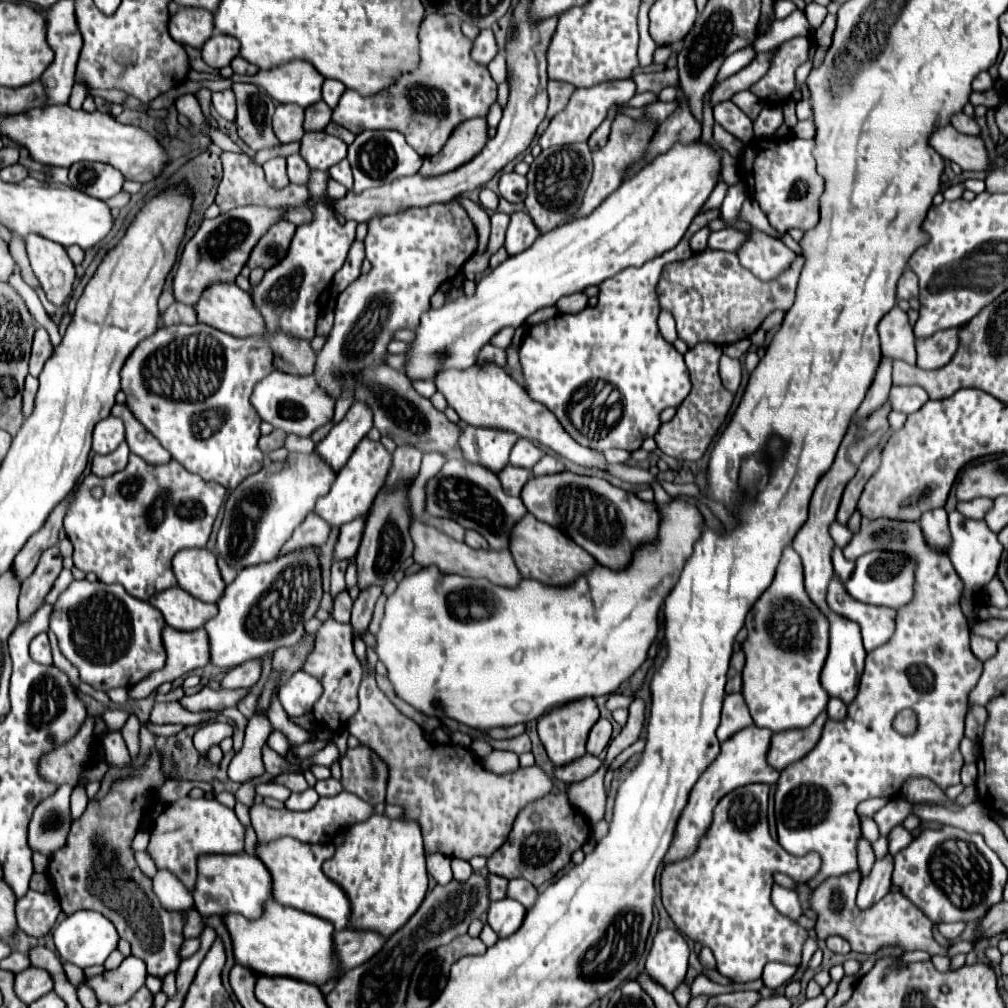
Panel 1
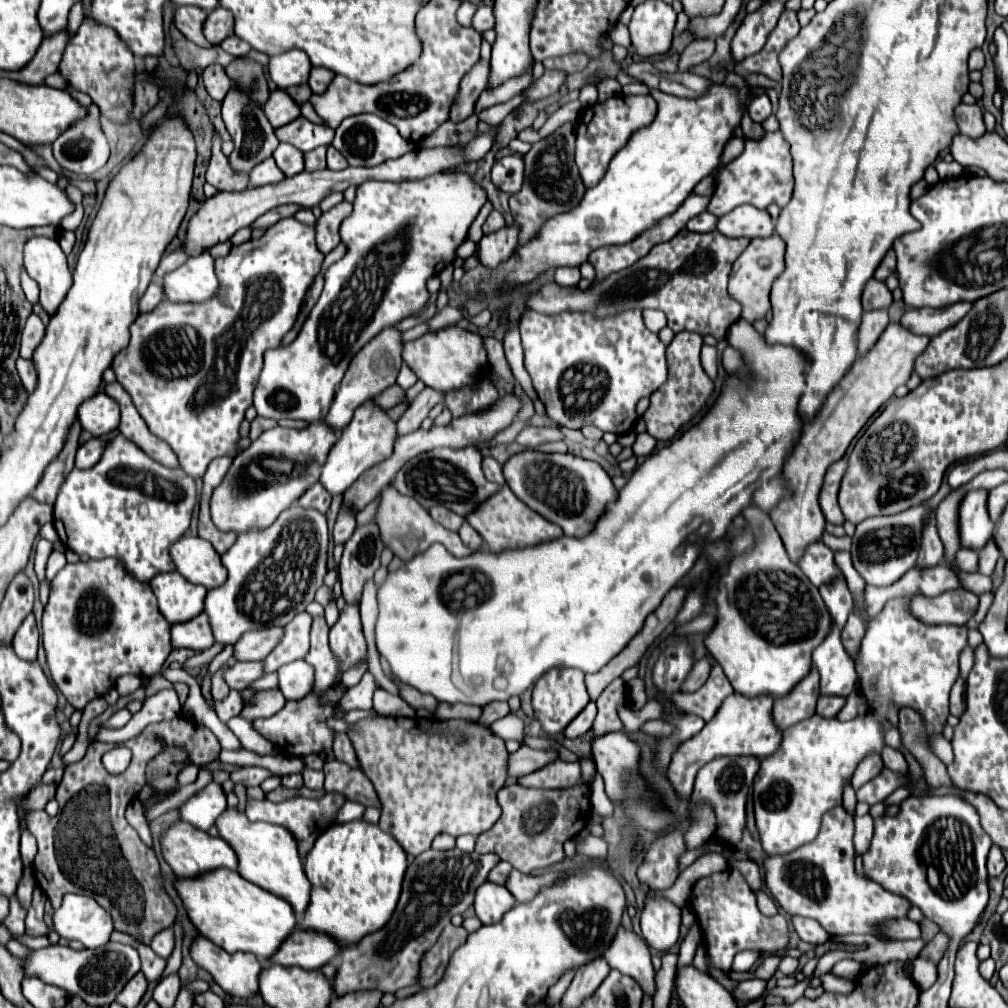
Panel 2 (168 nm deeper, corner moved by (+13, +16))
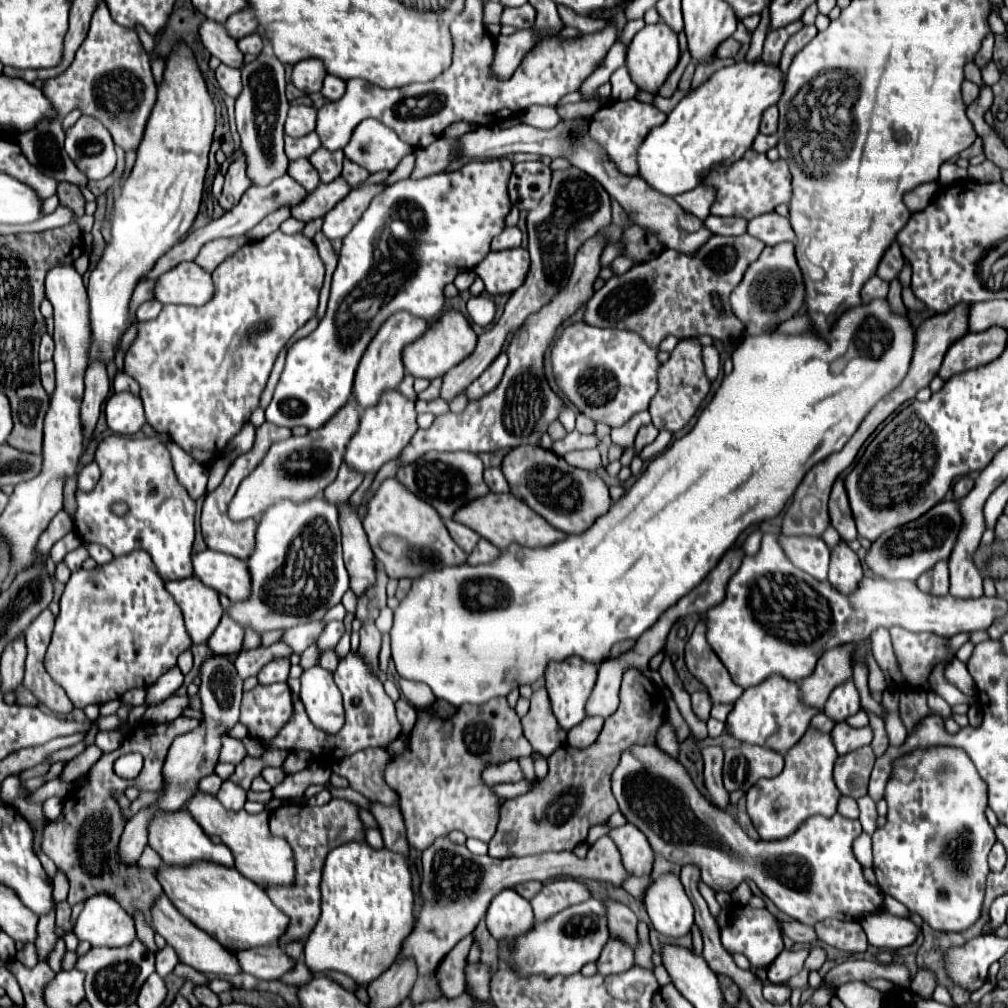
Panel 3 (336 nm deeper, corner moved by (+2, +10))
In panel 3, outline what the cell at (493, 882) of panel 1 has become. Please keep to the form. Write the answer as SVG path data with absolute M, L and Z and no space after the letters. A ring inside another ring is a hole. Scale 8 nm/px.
M522 882L522 884L514 886L514 890L520 892L522 898L526 898L526 900L530 900L540 888L542 888L542 882Z

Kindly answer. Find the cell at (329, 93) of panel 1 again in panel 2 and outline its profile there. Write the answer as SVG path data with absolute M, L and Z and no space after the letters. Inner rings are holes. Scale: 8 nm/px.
M311 68L311 76L309 76L309 86L315 94L321 94L327 90L327 86L333 80L333 72L327 68Z

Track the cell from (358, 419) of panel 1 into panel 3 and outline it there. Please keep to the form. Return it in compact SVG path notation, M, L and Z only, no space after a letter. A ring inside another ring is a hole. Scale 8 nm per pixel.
M400 312L392 318L388 318L388 322L384 322L384 326L378 330L376 338L370 342L368 350L364 352L364 358L360 360L360 366L356 370L356 378L354 378L354 400L358 404L360 410L372 408L378 404L380 396L386 390L396 390L398 384L404 380L404 364L402 364L402 350L412 344L414 340L418 340L424 332L428 330L428 322L410 316L408 312Z

